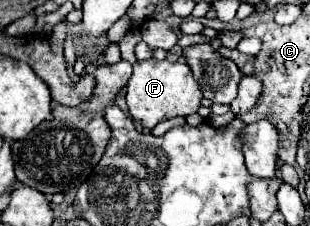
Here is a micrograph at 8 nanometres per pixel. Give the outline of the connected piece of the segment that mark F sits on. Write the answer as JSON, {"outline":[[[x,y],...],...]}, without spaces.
{"outline":[[[145,59],[137,61],[133,65],[133,75],[127,83],[127,107],[131,117],[145,129],[153,129],[159,121],[171,119],[171,117],[187,117],[191,113],[197,113],[201,105],[201,89],[197,81],[193,79],[193,73],[187,63],[177,63],[177,61],[155,61],[155,59]]]}

